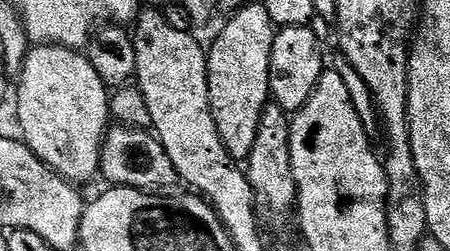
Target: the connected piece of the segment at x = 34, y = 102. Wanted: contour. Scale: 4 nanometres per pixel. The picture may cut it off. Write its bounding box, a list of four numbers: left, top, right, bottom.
[17,45,111,185]

